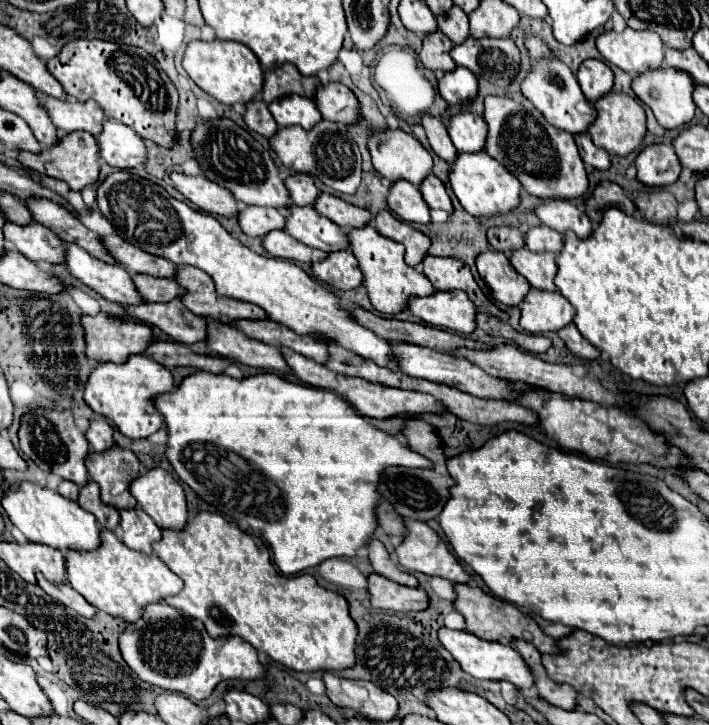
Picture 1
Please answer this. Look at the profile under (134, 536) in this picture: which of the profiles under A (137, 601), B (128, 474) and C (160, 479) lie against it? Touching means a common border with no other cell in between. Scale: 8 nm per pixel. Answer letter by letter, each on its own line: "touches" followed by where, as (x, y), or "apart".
A: touches (135, 549)
B: touches (128, 508)
C: touches (150, 516)

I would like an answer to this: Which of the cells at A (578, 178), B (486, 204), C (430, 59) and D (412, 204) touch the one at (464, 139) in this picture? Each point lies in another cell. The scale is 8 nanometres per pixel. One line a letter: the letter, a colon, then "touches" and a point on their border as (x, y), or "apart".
A: touches (487, 131)
B: touches (472, 152)
C: apart
D: apart

